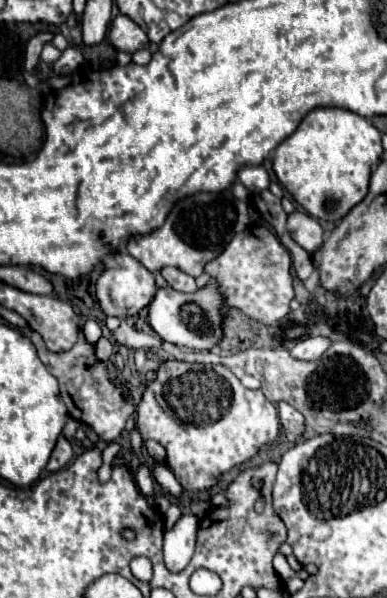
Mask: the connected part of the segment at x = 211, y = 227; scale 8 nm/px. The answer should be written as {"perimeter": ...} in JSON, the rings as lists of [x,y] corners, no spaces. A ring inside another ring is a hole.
{"perimeter":[[[231,190],[223,192],[197,192],[187,198],[181,198],[169,212],[165,224],[149,234],[131,236],[125,244],[127,252],[141,260],[151,272],[161,270],[163,266],[175,266],[189,276],[197,278],[203,274],[203,266],[217,258],[225,244],[237,234],[249,228],[249,206],[247,202],[233,196]]]}

